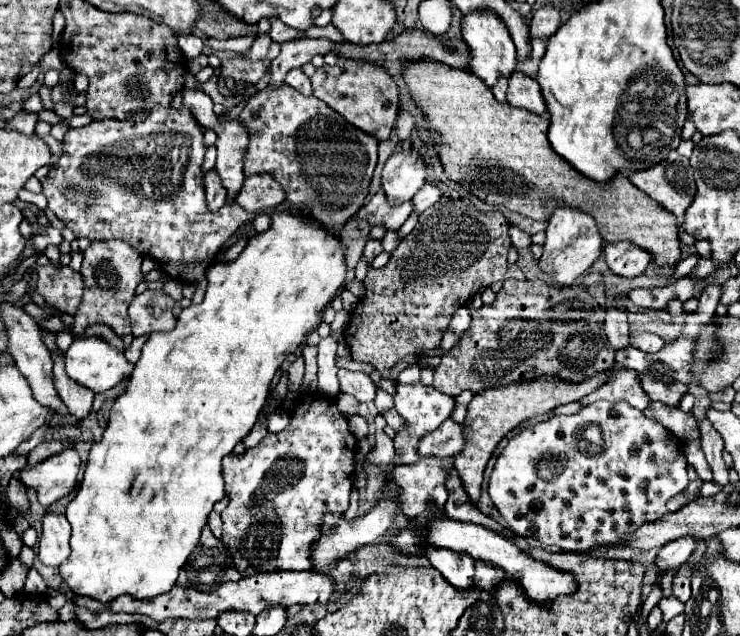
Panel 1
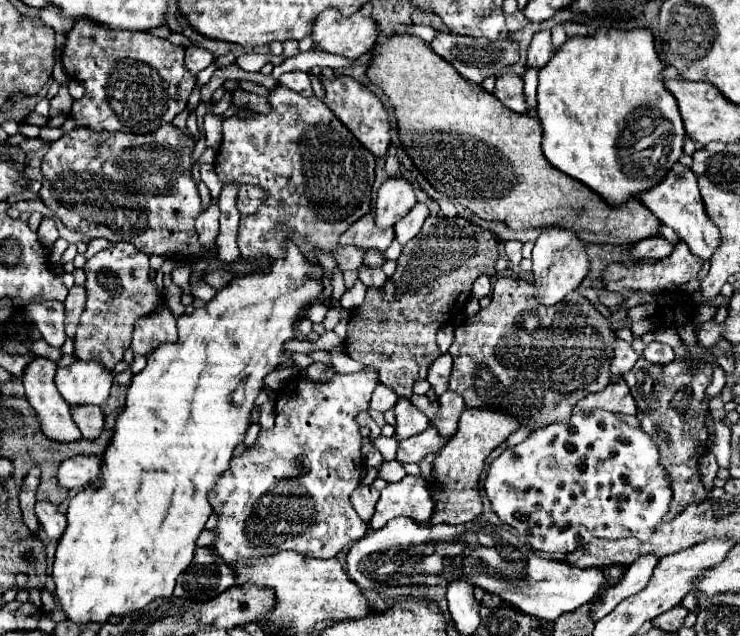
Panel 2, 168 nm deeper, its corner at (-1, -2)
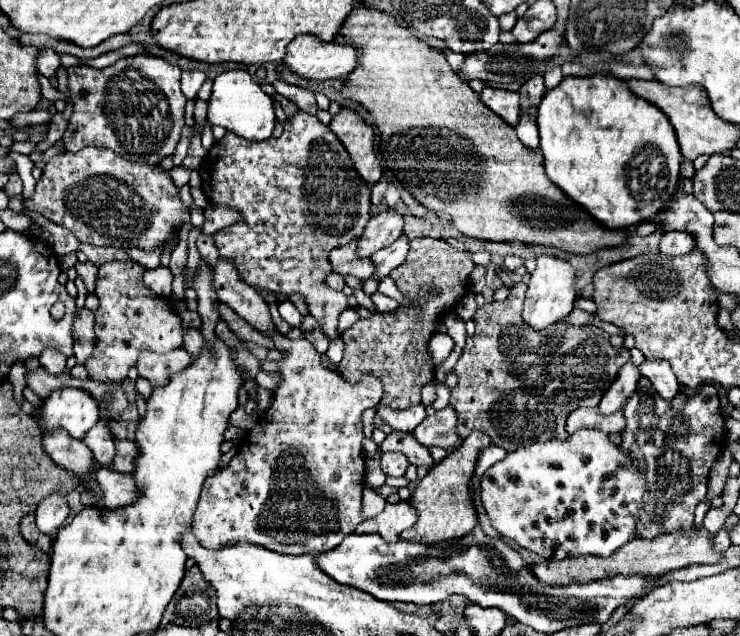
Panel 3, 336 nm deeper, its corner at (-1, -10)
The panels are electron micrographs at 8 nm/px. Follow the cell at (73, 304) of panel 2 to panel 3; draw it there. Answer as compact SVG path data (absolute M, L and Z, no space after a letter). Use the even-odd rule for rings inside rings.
M88 309L78 311L74 321L74 357L78 365L84 365L92 355L96 335L94 335L94 313Z

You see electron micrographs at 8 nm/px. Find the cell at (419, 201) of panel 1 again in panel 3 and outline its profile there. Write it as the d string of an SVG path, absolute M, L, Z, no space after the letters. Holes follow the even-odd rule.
M402 235L398 237L398 241L394 241L390 247L374 253L370 257L372 265L374 265L374 279L376 281L382 281L394 267L402 265L404 259L406 259L406 253L408 253L408 239Z

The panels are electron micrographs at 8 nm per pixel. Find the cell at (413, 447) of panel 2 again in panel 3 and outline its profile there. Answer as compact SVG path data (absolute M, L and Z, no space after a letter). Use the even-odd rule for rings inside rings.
M384 453L382 459L380 459L380 465L382 465L382 471L386 475L392 475L392 477L402 477L406 467L410 465L408 459L402 455L402 453Z

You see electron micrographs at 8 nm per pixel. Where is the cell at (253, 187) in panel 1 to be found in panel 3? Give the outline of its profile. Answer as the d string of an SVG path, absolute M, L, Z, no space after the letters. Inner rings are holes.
M206 207L204 219L206 219L206 223L200 227L200 231L206 235L212 235L212 233L220 231L222 227L238 223L238 213L232 209L226 209L226 207L214 207L214 209Z

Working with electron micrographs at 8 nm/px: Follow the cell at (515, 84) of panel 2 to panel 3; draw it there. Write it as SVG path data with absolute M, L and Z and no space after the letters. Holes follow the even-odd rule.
M484 87L480 93L482 103L492 109L496 115L500 115L510 127L516 127L520 121L520 103L518 93L504 91L504 89L492 89Z

